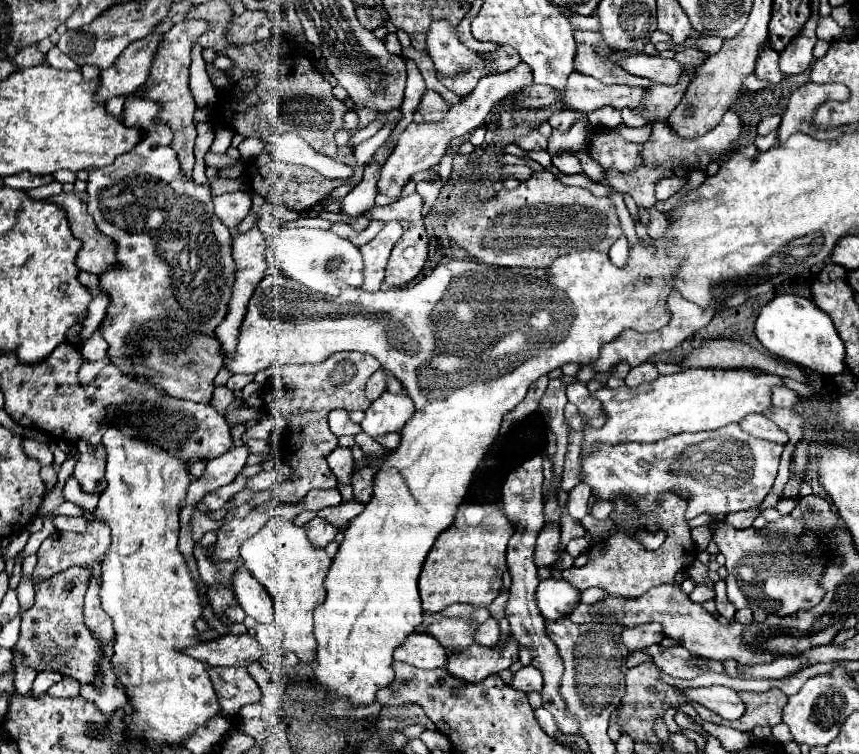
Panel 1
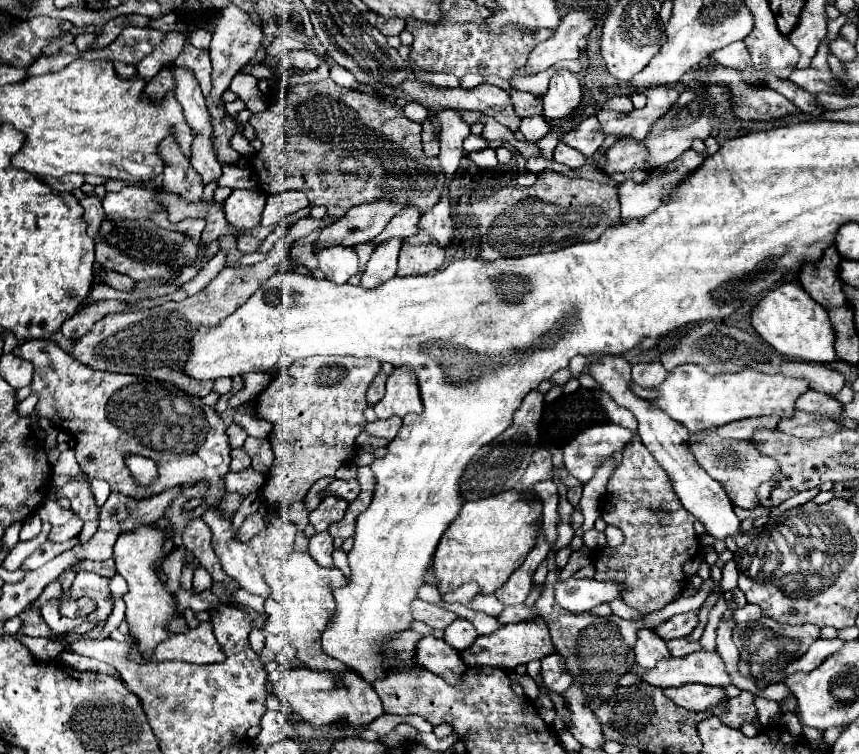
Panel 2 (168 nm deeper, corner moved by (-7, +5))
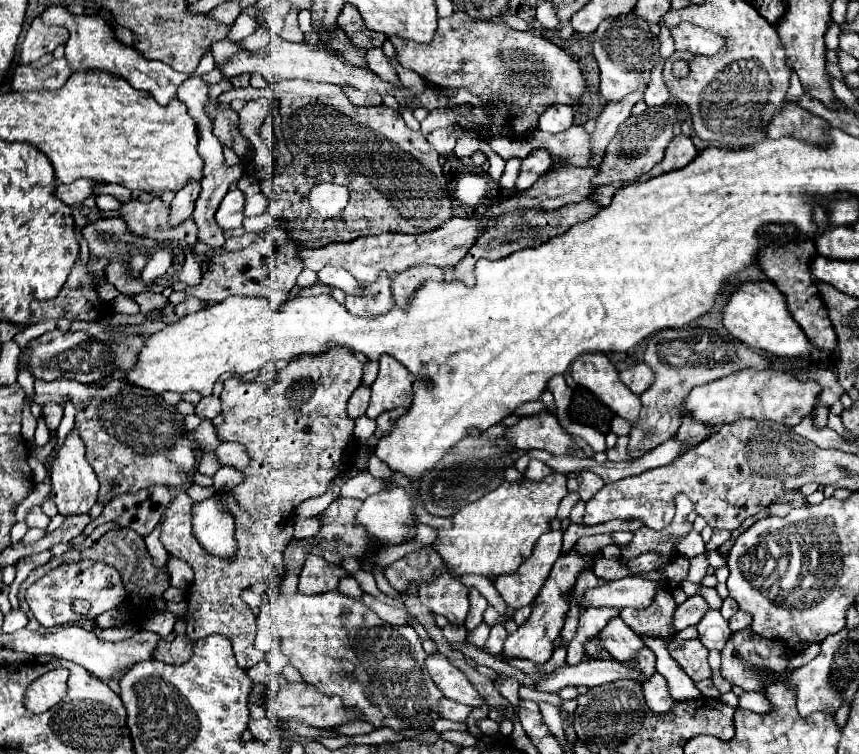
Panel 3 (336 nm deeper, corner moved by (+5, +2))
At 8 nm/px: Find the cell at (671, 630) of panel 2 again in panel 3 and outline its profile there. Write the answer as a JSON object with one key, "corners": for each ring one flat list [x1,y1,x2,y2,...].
{"corners":[[701,594,687,598,681,606,677,606,677,612,673,616,673,628,683,630,687,626,695,626,705,616,707,610,709,610,709,606]]}

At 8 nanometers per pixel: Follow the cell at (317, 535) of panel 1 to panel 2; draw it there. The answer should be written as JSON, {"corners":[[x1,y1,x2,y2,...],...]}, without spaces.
{"corners":[[323,531,323,533,315,533,309,541,309,553,311,557,319,563,319,565,333,565,331,553,333,553,333,537]]}

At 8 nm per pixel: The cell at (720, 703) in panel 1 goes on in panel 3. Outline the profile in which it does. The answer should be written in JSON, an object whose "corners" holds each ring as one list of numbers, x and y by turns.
{"corners":[[657,672,643,684,643,696,645,696,647,706,657,714,669,712,669,708,675,704,675,700,671,698,671,694,667,690,665,678]]}

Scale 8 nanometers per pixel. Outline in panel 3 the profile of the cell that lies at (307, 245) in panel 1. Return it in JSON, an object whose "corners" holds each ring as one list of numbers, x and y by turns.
{"corners":[[325,266,321,272,317,272,317,278,319,278,323,284,327,284,327,286,341,288,345,294,351,294,351,296,361,296,361,294,363,294,361,284,359,284,349,272,345,272,343,268]]}

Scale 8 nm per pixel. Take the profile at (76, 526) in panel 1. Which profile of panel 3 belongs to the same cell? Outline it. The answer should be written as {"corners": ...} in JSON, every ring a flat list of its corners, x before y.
{"corners":[[33,506,33,508,29,510,29,514,25,516,25,524,27,524,27,526,35,526,35,528,47,528,49,516,43,514,41,506]]}

